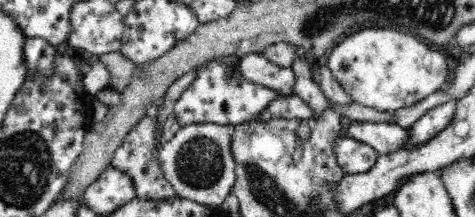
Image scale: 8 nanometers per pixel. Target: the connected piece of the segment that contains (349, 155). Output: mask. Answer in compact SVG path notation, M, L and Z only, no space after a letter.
M347 135L334 142L333 150L346 175L369 171L380 156L371 145Z

